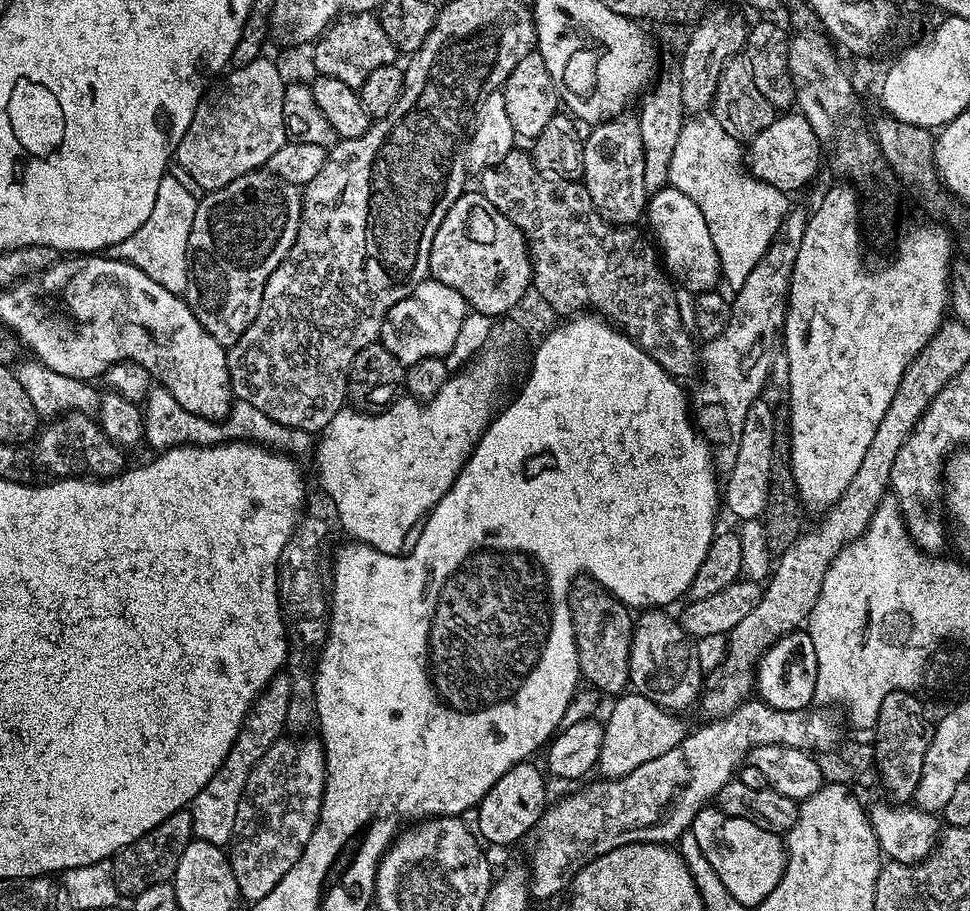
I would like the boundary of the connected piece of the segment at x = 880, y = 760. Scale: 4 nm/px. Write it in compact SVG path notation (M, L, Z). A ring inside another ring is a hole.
M916 694L889 696L881 708L874 729L876 769L880 772L879 783L888 791L887 799L897 806L904 806L916 795L918 778L922 774L922 762L930 739L930 720L924 717L924 704Z

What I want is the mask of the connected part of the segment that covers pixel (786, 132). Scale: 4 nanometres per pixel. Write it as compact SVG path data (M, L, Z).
M796 110L777 115L776 120L766 126L766 130L751 137L752 145L746 148L748 171L762 182L789 194L806 187L815 178L820 164L820 140L816 137L816 128L799 114L804 115Z

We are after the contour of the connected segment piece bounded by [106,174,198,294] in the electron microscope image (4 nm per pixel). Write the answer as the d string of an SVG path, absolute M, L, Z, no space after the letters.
M166 174L162 182L158 182L158 198L154 198L154 210L150 210L150 218L146 218L146 222L142 222L142 226L138 226L130 238L107 249L106 254L111 260L125 260L138 266L138 270L142 270L142 274L150 274L158 286L166 286L166 290L184 294L188 291L190 279L188 243L198 196L179 175L172 175Z

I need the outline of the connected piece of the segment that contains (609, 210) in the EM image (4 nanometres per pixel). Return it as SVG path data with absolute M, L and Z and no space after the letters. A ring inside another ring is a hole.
M621 114L612 117L610 120L601 120L599 124L591 129L592 132L583 137L584 142L584 175L582 183L584 188L590 194L590 202L600 213L604 215L605 220L609 220L617 226L632 226L637 222L636 219L645 215L648 206L648 197L650 193L646 190L644 174L646 166L644 165L644 155L642 154L642 134L640 133L640 121L635 115Z

